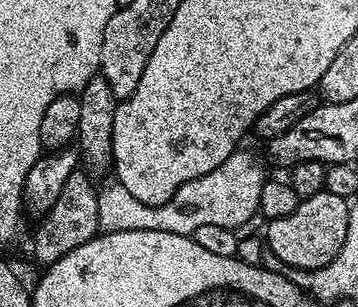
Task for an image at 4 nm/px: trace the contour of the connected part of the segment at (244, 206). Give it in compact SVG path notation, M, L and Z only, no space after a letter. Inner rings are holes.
M239 147L234 150L234 154L228 159L224 159L224 163L220 167L216 167L216 171L208 171L208 175L204 175L200 179L192 179L188 183L184 183L176 191L176 195L172 195L172 199L168 199L168 203L163 205L145 205L140 203L140 199L136 199L136 195L128 195L128 191L124 191L124 187L117 183L111 183L98 194L98 206L100 207L100 219L98 220L98 228L103 233L115 233L116 231L168 231L169 233L184 233L193 235L196 227L208 227L212 224L215 227L228 227L229 229L241 230L241 225L249 223L258 213L258 204L260 203L260 187L264 187L264 183L268 179L268 173L262 170L262 165L258 162L258 157L254 153L249 153L245 147Z

